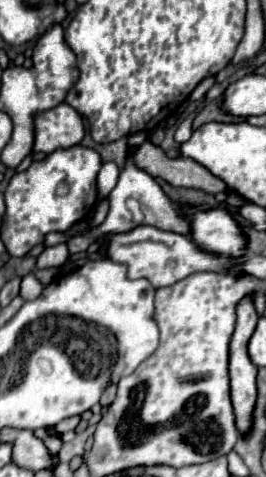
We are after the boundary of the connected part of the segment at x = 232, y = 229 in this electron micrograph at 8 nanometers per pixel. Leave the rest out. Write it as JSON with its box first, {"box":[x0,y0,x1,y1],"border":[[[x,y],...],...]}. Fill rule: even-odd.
{"box":[192,209,248,257],"border":[[[210,209],[194,215],[192,241],[208,253],[242,257],[248,237],[226,209]]]}

